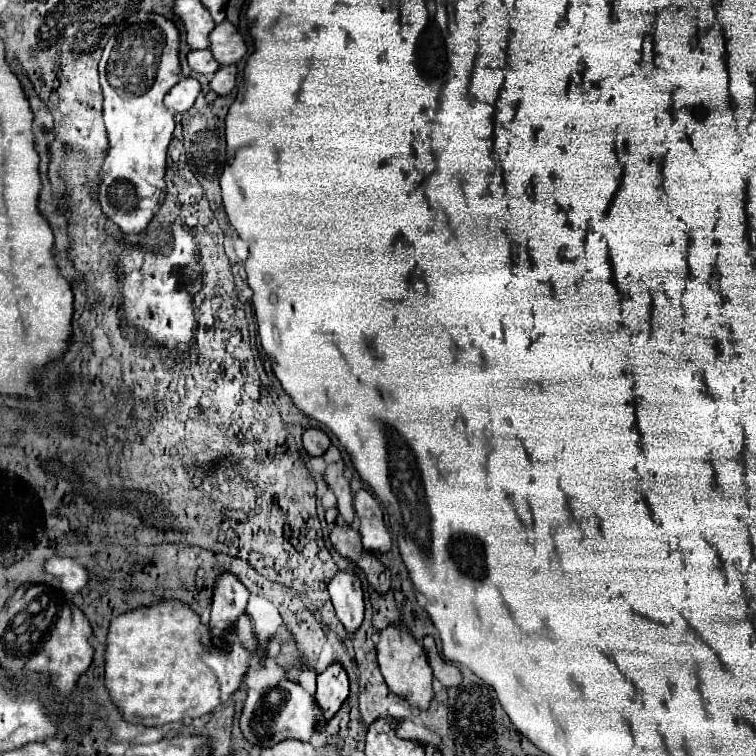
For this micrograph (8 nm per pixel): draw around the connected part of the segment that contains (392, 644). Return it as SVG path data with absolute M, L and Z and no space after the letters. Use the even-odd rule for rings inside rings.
M389 625L379 633L379 643L377 643L377 661L379 669L387 681L387 687L397 693L399 697L407 699L411 705L417 705L421 709L427 709L431 699L433 699L433 671L427 661L427 655L423 647L417 643L417 639L409 633L407 627L399 625Z

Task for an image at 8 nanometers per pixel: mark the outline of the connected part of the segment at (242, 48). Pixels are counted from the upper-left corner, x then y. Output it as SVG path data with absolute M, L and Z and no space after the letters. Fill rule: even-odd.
M229 21L217 25L211 33L211 53L219 61L219 65L233 65L239 63L247 53L245 37L241 35L239 27Z

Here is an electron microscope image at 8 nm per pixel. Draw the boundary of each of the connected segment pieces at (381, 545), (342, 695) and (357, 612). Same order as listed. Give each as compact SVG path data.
M361 489L355 493L353 503L355 503L355 513L361 519L359 533L363 539L363 547L375 553L387 553L391 549L391 535L389 531L385 533L383 511L375 501L375 497L369 491Z
M339 661L331 663L323 673L317 675L317 705L325 719L331 719L349 695L349 675Z
M337 571L329 583L335 613L349 633L357 631L363 621L363 585L355 571Z

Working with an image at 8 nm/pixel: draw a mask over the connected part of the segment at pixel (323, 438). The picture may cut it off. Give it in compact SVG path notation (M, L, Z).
M307 429L303 433L303 447L309 455L323 455L331 445L331 439L321 429Z

